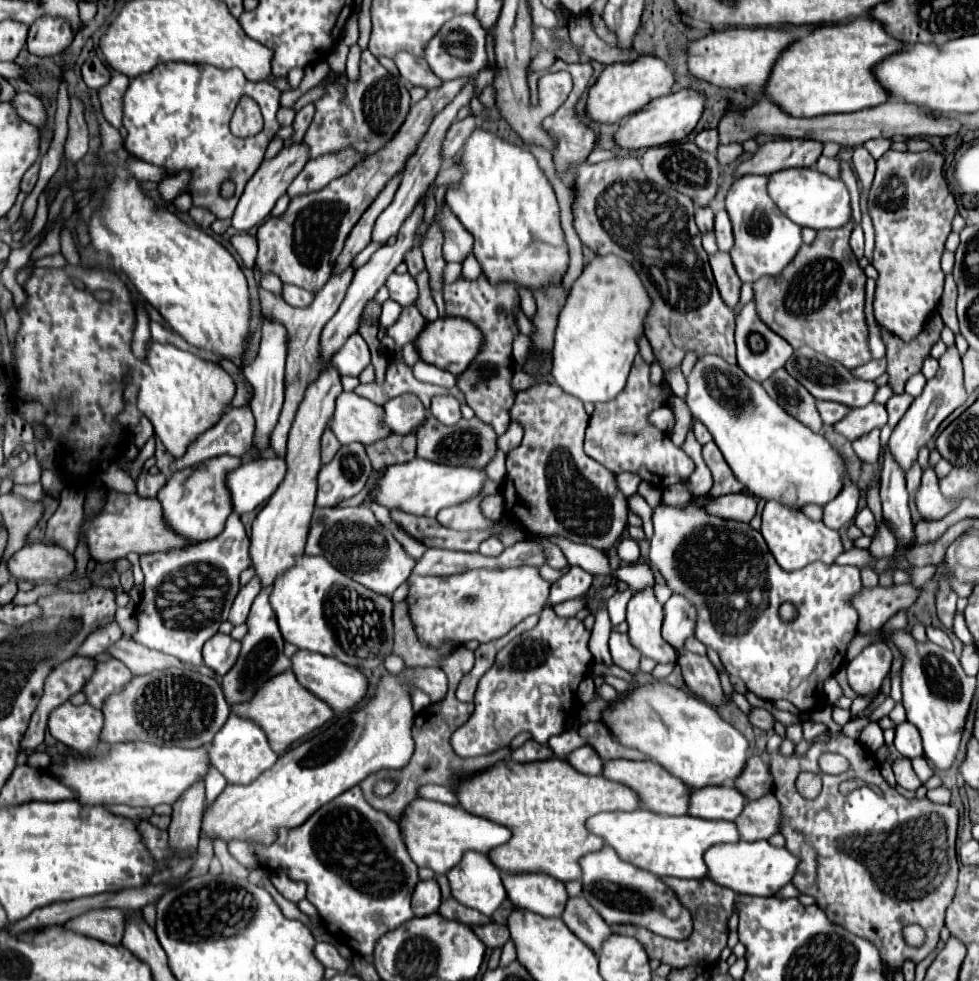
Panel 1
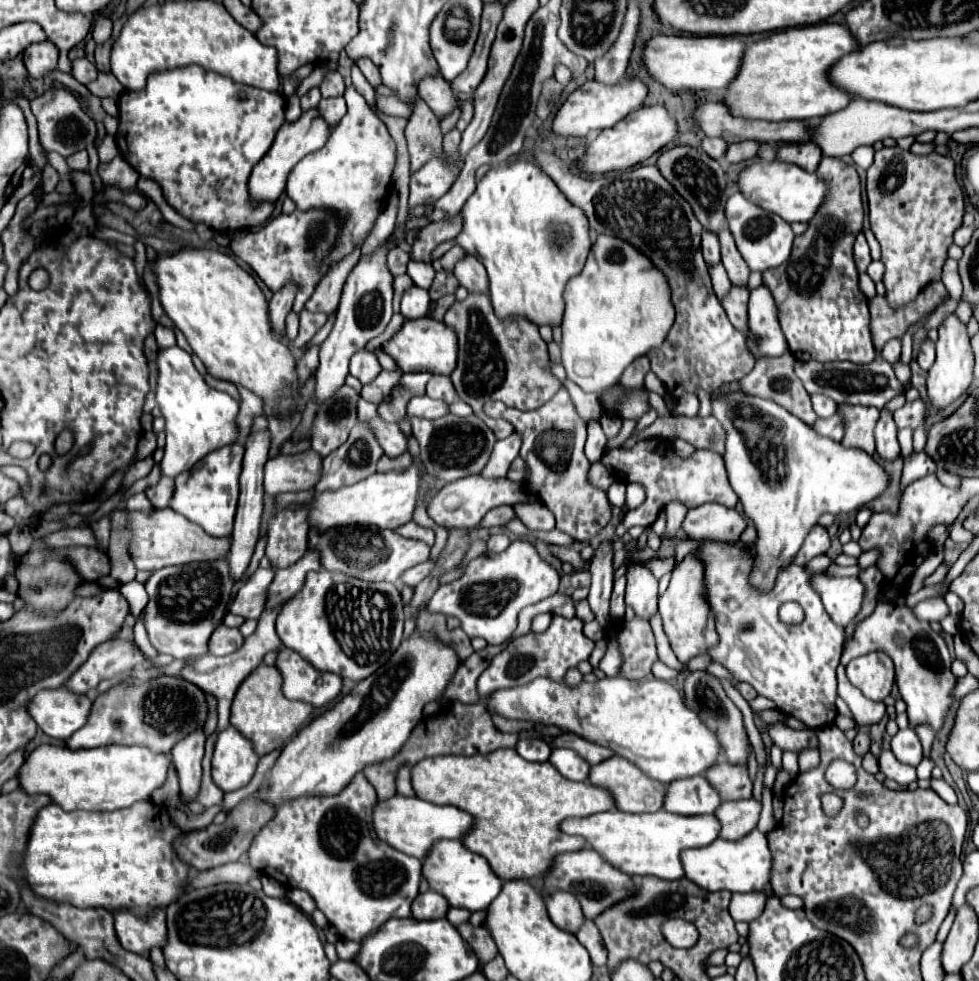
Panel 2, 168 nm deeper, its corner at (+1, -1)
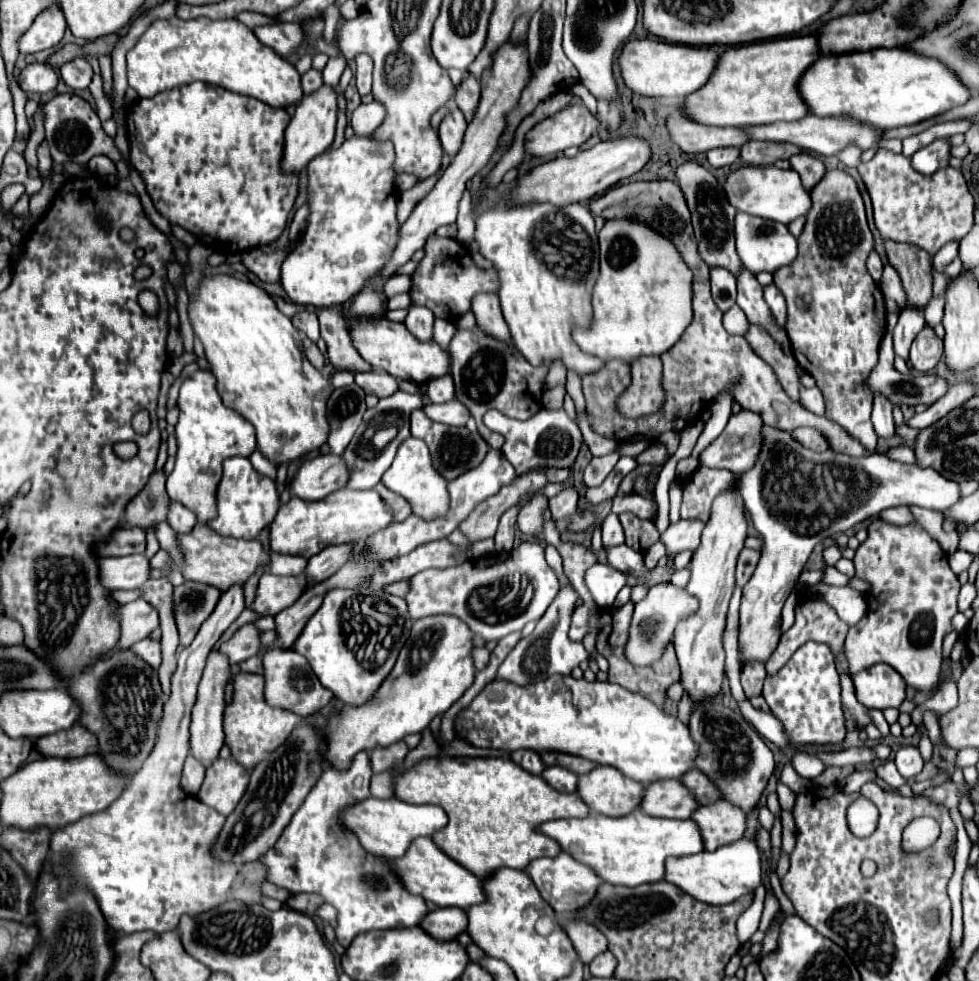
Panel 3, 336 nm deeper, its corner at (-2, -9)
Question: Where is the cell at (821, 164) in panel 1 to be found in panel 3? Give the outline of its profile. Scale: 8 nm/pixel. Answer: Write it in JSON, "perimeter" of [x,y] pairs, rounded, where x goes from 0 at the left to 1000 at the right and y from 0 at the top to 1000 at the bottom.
{"perimeter":[[[858,172],[846,174],[827,195],[827,201],[829,211],[823,219],[821,235],[815,242],[815,262],[807,268],[807,272],[803,270],[791,276],[791,291],[801,299],[805,309],[803,337],[809,348],[811,364],[815,372],[834,386],[834,392],[842,401],[844,425],[860,433],[870,445],[878,448],[885,458],[893,460],[897,445],[889,429],[891,405],[885,401],[885,397],[880,397],[880,388],[889,384],[889,376],[893,376],[897,370],[897,354],[905,333],[903,303],[897,295],[897,288],[893,288],[885,274],[885,264],[889,256],[893,256],[893,242],[887,233],[876,189],[866,176]]]}

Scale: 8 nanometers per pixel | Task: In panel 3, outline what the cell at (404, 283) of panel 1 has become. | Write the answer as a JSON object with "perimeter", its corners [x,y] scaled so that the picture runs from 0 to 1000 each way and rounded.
{"perimeter":[[[421,313],[415,323],[415,333],[421,337],[421,341],[427,348],[441,348],[441,335],[443,335],[443,319],[435,313]]]}

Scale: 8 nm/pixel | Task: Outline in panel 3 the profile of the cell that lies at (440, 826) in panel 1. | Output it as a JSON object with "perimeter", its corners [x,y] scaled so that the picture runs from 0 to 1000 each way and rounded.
{"perimeter":[[[376,812],[374,817],[358,821],[358,825],[353,825],[353,829],[349,829],[345,837],[349,837],[349,841],[353,841],[353,845],[358,845],[358,849],[366,853],[368,861],[376,870],[392,874],[411,874],[421,855],[439,853],[443,847],[451,845],[458,835],[456,829],[443,821],[419,821],[404,812],[398,814]]]}

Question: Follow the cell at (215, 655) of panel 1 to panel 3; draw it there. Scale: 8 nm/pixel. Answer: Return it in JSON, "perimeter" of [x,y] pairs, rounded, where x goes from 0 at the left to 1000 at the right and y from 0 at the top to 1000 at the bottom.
{"perimeter":[[[259,635],[247,637],[233,653],[225,655],[225,664],[235,670],[237,678],[243,678],[257,668],[264,668],[268,662],[266,655],[266,641]]]}

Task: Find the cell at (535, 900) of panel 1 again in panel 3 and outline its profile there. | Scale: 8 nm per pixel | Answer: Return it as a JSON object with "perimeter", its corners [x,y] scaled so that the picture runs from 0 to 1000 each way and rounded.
{"perimeter":[[[576,937],[576,947],[597,984],[621,967],[619,955],[603,941],[597,941],[592,937]]]}

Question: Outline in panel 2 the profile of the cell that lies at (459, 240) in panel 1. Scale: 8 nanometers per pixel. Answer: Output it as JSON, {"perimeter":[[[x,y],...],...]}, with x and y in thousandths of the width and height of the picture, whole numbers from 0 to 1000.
{"perimeter":[[[475,260],[465,268],[463,280],[467,286],[477,293],[481,299],[499,299],[499,288],[497,288],[497,278],[491,270],[491,266],[483,260]]]}

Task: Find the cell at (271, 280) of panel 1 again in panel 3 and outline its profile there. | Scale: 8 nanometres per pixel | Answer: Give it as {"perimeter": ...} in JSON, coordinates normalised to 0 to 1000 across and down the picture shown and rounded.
{"perimeter":[[[311,344],[311,356],[313,356],[313,364],[315,364],[315,368],[317,368],[323,376],[329,376],[329,374],[333,372],[331,362],[329,362],[327,356],[323,354],[323,350],[319,350],[315,344]]]}

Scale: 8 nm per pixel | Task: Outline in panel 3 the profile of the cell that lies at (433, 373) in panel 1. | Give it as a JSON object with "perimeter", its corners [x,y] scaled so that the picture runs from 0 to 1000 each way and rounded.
{"perimeter":[[[407,399],[398,405],[388,407],[384,415],[376,417],[372,421],[368,435],[364,437],[355,458],[349,464],[349,468],[353,470],[353,474],[358,478],[358,490],[355,490],[358,498],[382,498],[388,492],[388,486],[402,470],[407,454],[419,445],[419,421],[421,421],[421,417],[427,417],[431,413],[433,411],[431,411],[429,401]]]}

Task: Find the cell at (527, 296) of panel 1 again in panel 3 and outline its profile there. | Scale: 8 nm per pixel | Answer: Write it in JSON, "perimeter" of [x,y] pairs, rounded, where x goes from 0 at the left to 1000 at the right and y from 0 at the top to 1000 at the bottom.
{"perimeter":[[[566,370],[558,380],[558,394],[564,397],[568,392],[578,392],[578,374],[574,370]]]}

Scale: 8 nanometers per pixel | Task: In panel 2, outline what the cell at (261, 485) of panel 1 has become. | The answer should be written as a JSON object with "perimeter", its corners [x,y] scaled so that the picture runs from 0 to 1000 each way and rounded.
{"perimeter":[[[322,460],[303,464],[283,464],[271,472],[271,503],[285,505],[293,501],[320,498],[328,484],[328,466]]]}

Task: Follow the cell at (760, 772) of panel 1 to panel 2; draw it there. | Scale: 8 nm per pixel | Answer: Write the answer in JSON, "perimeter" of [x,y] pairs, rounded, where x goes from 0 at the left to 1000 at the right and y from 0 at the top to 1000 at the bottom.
{"perimeter":[[[734,776],[724,784],[720,792],[734,806],[739,817],[769,812],[769,796],[765,792],[763,780],[747,780],[745,776]]]}

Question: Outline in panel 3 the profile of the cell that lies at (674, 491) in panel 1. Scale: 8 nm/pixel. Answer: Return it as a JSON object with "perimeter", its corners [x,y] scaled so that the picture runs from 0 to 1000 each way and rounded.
{"perimeter":[[[674,551],[662,559],[658,565],[658,574],[663,581],[667,581],[675,568],[680,567],[680,559]]]}

